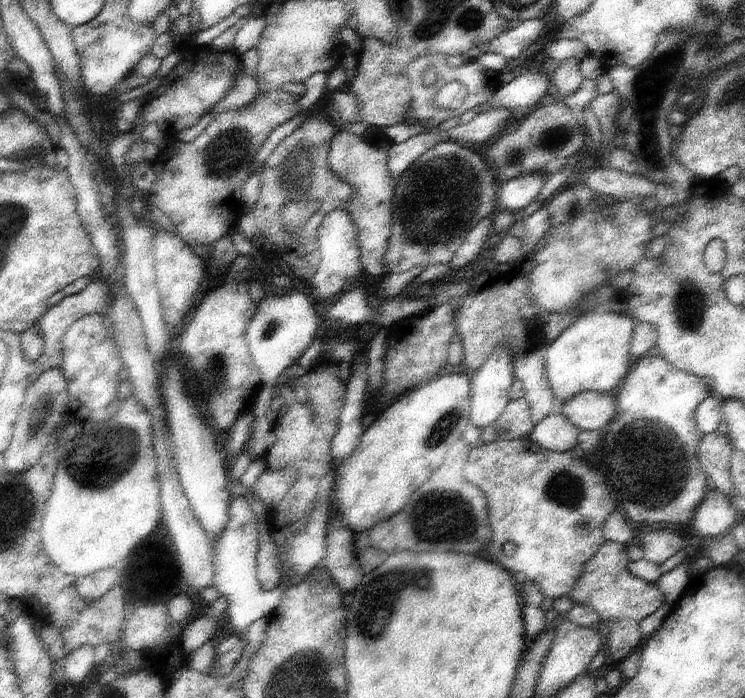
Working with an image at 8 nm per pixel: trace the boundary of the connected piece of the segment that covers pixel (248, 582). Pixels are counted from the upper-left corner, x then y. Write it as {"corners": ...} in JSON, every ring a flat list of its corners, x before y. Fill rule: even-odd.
{"corners":[[233,496,231,504,229,504,229,522,227,522,223,534,219,534,217,540,213,542,213,554,215,554,213,588,217,588,217,592,229,600,223,616,229,622,233,634,245,634,247,628,257,618,271,616,275,612,275,608,281,604,283,592,285,592,283,584,279,584,273,590,265,590,257,580,257,554,259,554,257,516,245,498]]}

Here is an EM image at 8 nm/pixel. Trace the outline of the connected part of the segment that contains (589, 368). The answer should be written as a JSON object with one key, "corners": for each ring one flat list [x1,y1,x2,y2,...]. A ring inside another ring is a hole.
{"corners":[[593,310,575,318,575,322,551,344,545,360,545,374,555,394,555,408,561,410,561,404,577,396,579,392,617,392,625,382,627,374,633,368,631,360,631,340,633,340,633,318,627,314,617,314,609,310]]}

